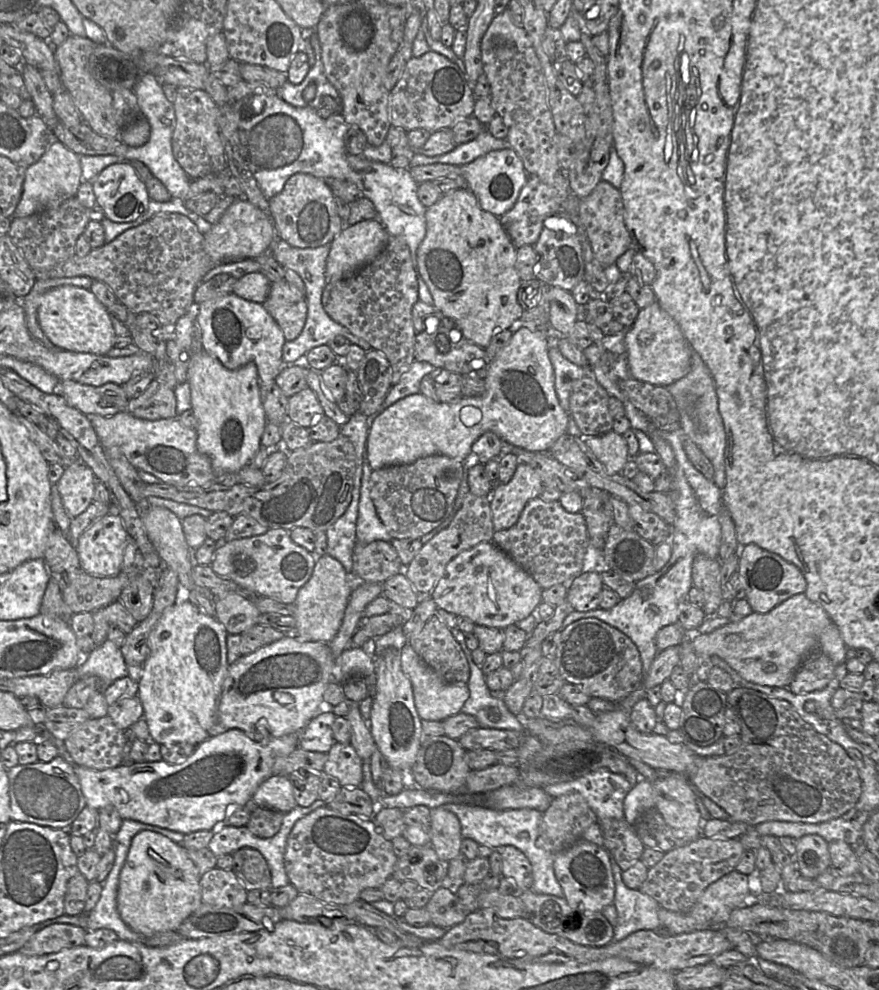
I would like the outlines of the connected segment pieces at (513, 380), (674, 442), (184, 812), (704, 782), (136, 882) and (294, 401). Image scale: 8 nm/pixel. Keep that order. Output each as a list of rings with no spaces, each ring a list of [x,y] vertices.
[[[521,327],[513,335],[507,345],[505,345],[491,360],[488,368],[488,373],[485,381],[485,392],[478,397],[464,397],[462,396],[455,402],[442,403],[434,401],[425,397],[423,394],[412,394],[403,399],[398,400],[390,407],[386,408],[380,413],[372,423],[368,432],[367,438],[367,459],[372,470],[378,470],[393,465],[412,464],[420,458],[425,458],[433,455],[444,455],[454,458],[458,461],[464,462],[471,454],[473,443],[484,433],[495,433],[504,443],[514,446],[515,448],[522,448],[531,452],[547,452],[553,444],[565,433],[567,433],[568,414],[561,407],[556,391],[555,391],[555,373],[552,363],[548,356],[549,347],[552,344],[552,339],[548,336],[546,331],[537,329],[531,330],[527,327]]]
[[[683,429],[661,432],[661,435],[670,443],[676,459],[676,469],[668,491],[676,512],[672,524],[672,555],[669,561],[661,570],[637,581],[633,593],[614,607],[582,612],[573,610],[565,617],[560,627],[565,628],[579,619],[595,617],[619,629],[639,650],[642,661],[640,683],[643,684],[659,652],[655,643],[657,632],[666,625],[678,623],[681,604],[688,599],[688,592],[693,586],[692,564],[695,556],[703,554],[718,559],[721,540],[720,513],[724,508],[723,490],[714,481],[707,479],[689,460],[682,444]]]
[[[229,729],[210,736],[196,746],[194,752],[180,764],[169,764],[163,760],[156,762],[123,763],[114,768],[94,770],[74,765],[86,806],[100,810],[113,806],[122,820],[131,819],[144,824],[166,828],[182,834],[206,830],[215,831],[223,824],[231,810],[242,808],[258,786],[273,775],[273,765],[277,758],[287,756],[299,746],[301,732],[275,738],[269,736],[260,742],[250,739],[239,729]]]
[[[734,688],[727,694],[727,704],[736,717],[741,727],[740,748],[731,755],[718,757],[700,757],[694,755],[694,761],[689,765],[687,779],[701,793],[721,807],[734,822],[742,822],[755,828],[757,825],[768,821],[786,821],[817,824],[838,818],[852,809],[858,802],[862,793],[862,783],[854,761],[846,751],[838,744],[830,741],[826,736],[815,731],[812,726],[806,723],[794,707],[786,700],[776,699],[750,688]]]
[[[149,830],[140,831],[131,841],[125,863],[119,875],[117,910],[123,922],[133,931],[145,936],[176,931],[181,923],[201,904],[201,875],[182,844]]]
[[[308,387],[288,397],[287,419],[304,428],[311,426],[323,414],[316,394]]]

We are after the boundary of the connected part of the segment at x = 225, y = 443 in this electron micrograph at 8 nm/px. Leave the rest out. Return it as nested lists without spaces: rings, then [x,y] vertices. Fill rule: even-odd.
[[[204,350],[189,355],[187,381],[191,410],[197,420],[196,448],[209,457],[216,474],[235,473],[246,466],[260,446],[267,419],[260,400],[254,362],[230,370]]]

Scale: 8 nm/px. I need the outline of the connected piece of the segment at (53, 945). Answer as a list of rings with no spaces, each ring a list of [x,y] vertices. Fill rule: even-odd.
[[[65,923],[49,924],[37,930],[17,951],[27,956],[42,956],[84,945],[86,930]]]

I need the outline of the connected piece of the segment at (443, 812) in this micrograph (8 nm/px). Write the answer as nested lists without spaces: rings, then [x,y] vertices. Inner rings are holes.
[[[444,807],[430,810],[431,846],[439,859],[451,861],[461,853],[462,833],[458,817]]]

